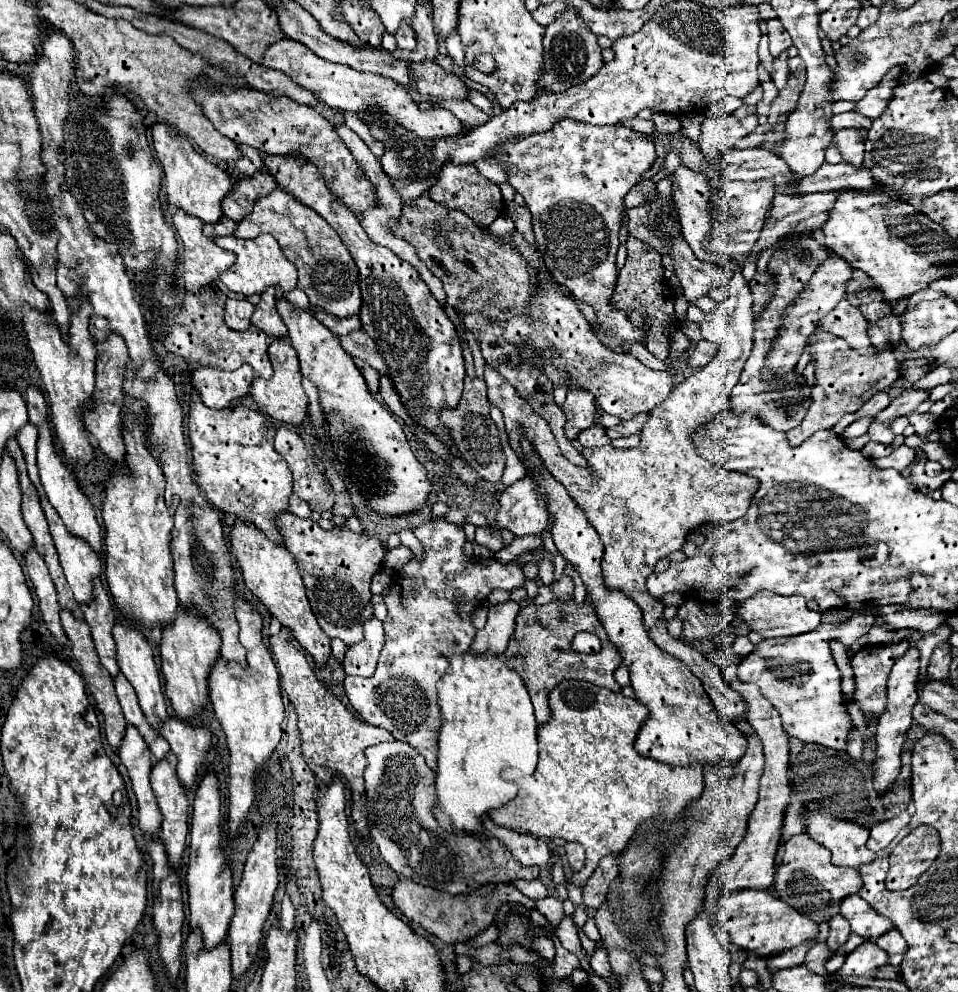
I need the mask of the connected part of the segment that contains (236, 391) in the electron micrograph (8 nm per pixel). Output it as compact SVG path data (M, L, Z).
M249 364L233 372L223 372L215 368L197 368L193 372L193 386L201 394L205 406L213 410L231 408L239 398L249 392L249 386L255 378L255 372Z

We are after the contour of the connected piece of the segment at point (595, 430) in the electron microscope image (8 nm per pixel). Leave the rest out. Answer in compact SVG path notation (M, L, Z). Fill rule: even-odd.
M593 426L593 428L587 428L585 432L581 432L581 436L577 438L585 448L597 448L597 446L605 446L611 442L609 436L605 436L605 428L601 426Z

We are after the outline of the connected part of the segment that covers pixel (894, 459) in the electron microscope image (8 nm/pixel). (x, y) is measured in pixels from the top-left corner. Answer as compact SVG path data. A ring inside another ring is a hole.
M899 446L899 448L893 450L887 458L877 458L877 460L873 460L873 464L877 464L877 468L895 468L895 470L903 472L903 470L909 468L915 460L917 460L917 450L913 450L913 448L909 448L909 446Z

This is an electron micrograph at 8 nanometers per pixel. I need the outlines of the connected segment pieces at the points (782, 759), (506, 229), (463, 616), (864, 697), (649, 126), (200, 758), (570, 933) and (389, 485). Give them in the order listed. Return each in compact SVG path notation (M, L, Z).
M747 700L745 708L745 720L753 726L757 736L763 744L765 754L765 772L761 776L759 784L759 802L755 804L749 828L743 838L743 842L737 846L733 856L729 856L723 864L715 868L715 874L719 876L719 882L723 886L723 892L737 892L737 890L767 890L773 884L775 878L775 852L779 844L779 832L781 832L781 808L789 804L791 800L791 788L789 788L789 736L785 736L785 730L781 726L779 712L773 706L761 706L761 702Z
M501 214L501 216L489 226L489 230L491 230L495 236L503 236L503 234L513 232L513 230L515 230L515 224L513 224L513 220L511 220L509 216Z
M443 518L431 520L419 528L413 530L415 536L421 540L425 558L421 562L409 560L395 576L395 582L389 586L389 590L383 594L387 604L387 620L383 622L385 628L385 646L379 656L377 670L371 678L357 678L357 676L345 676L345 692L351 702L351 706L363 716L365 722L385 728L393 734L395 740L407 742L413 746L429 764L429 768L437 766L437 728L441 726L441 712L437 704L437 682L445 674L449 666L449 658L453 654L465 654L473 642L475 628L471 624L471 612L477 604L481 604L493 588L513 590L513 588L525 588L525 576L519 562L511 564L499 564L497 560L489 562L489 566L483 566L477 560L471 560L463 554L465 544L465 532L463 526L451 524Z
M903 640L899 644L877 644L871 648L863 648L853 656L851 664L857 686L855 702L863 712L879 716L885 710L887 676L907 648L909 642Z
M639 117L628 119L620 124L623 126L630 127L644 135L651 134L651 132L655 130L655 125L652 121L644 120Z
M169 716L161 726L163 738L169 742L171 752L177 756L177 776L185 788L197 780L201 764L207 764L211 746L211 730L207 726L193 726L187 720Z
M563 918L563 922L561 922L561 926L555 930L555 936L559 938L559 942L561 942L561 946L565 948L565 950L569 950L571 954L575 954L577 958L579 958L579 962L581 962L581 968L589 974L589 976L593 976L595 972L593 972L593 968L591 968L591 964L589 964L589 960L585 958L585 954L583 954L583 948L581 948L581 942L579 942L579 936L577 936L577 928L575 928L575 924L573 924L573 918Z
M287 300L277 302L277 312L289 330L291 346L297 350L301 374L319 390L319 404L323 406L327 426L329 458L347 490L359 492L365 498L367 508L379 516L407 516L419 512L429 498L431 482L423 464L413 456L401 424L371 396L353 358L343 350L333 332Z

